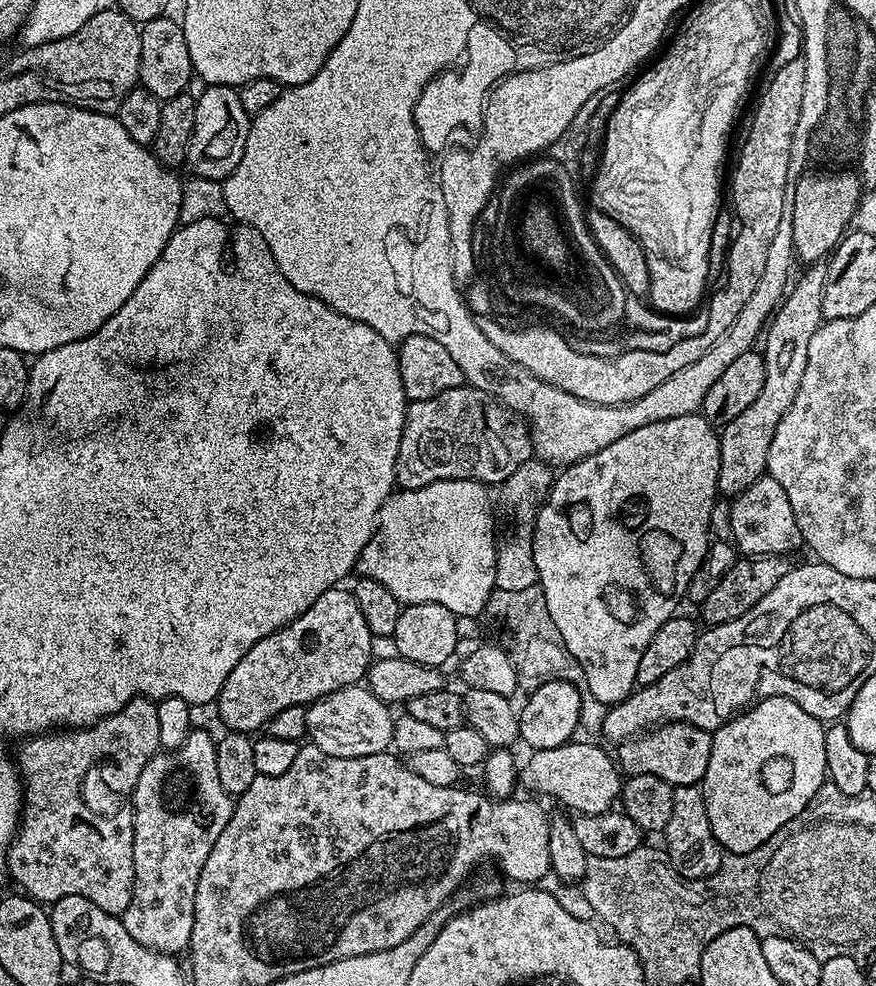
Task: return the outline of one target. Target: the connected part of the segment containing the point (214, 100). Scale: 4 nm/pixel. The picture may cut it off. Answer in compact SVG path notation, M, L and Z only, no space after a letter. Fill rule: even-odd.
M227 84L207 85L204 92L197 95L195 106L194 130L191 134L190 146L187 148L186 166L192 176L222 182L237 168L242 153L246 148L246 135L249 133L251 117L242 109L239 91Z

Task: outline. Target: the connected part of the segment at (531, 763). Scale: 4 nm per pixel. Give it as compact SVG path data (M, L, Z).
M569 742L562 746L554 746L550 750L535 750L528 760L528 765L523 765L522 780L529 784L536 792L544 796L553 796L561 800L568 808L573 808L573 813L589 816L590 814L602 814L613 807L612 804L621 799L622 796L622 775L616 769L616 764L596 744L576 744Z

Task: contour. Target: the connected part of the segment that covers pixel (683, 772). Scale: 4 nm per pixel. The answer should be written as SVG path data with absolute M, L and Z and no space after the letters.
M661 724L631 740L623 741L620 748L620 768L628 776L638 774L654 774L666 783L675 787L699 785L706 774L706 766L710 766L710 750L712 749L712 733L697 728L695 724Z

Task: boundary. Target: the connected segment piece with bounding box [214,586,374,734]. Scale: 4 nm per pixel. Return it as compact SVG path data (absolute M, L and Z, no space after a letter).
M344 586L326 590L294 622L250 646L246 658L230 670L230 678L226 678L214 708L220 711L227 731L259 733L286 706L307 706L323 696L359 685L374 660L372 643L370 626L366 626L366 618L362 618L351 591Z

